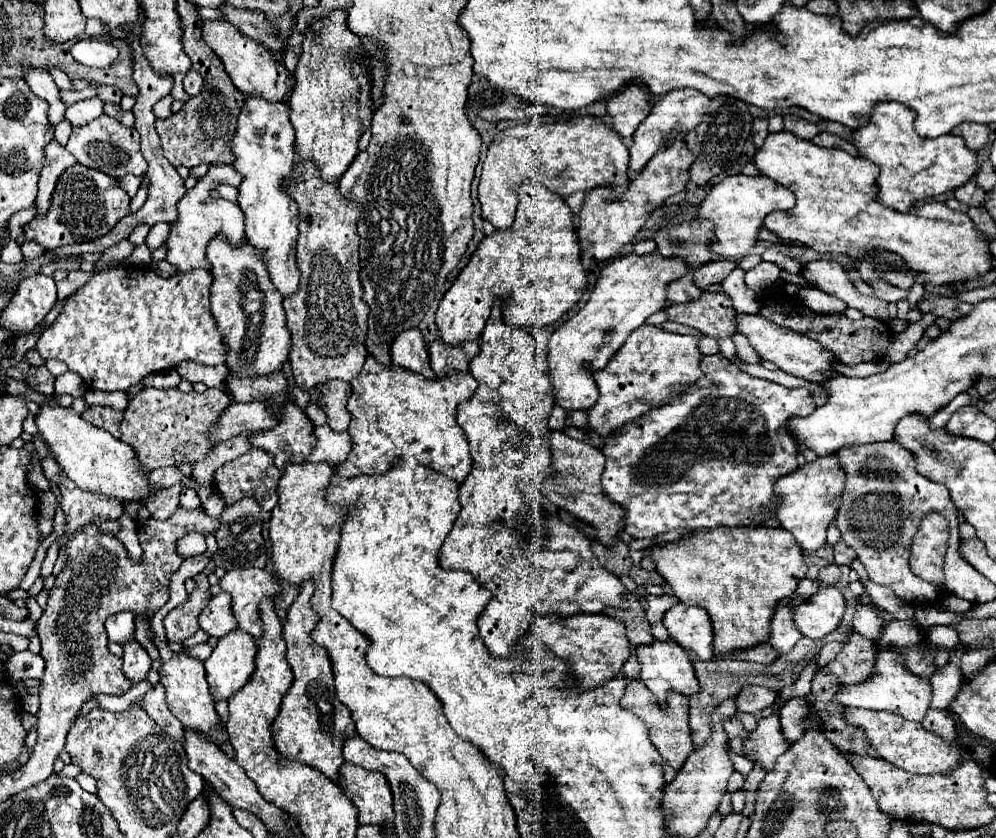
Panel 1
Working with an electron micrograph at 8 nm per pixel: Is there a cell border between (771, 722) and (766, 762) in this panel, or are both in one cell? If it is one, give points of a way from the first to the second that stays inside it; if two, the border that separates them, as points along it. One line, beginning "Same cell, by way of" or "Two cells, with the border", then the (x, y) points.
Same cell, by way of (768, 743)

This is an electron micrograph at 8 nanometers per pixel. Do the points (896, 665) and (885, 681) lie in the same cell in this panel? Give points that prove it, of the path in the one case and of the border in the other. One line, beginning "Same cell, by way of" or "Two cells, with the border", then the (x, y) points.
Same cell, by way of (887, 672)

